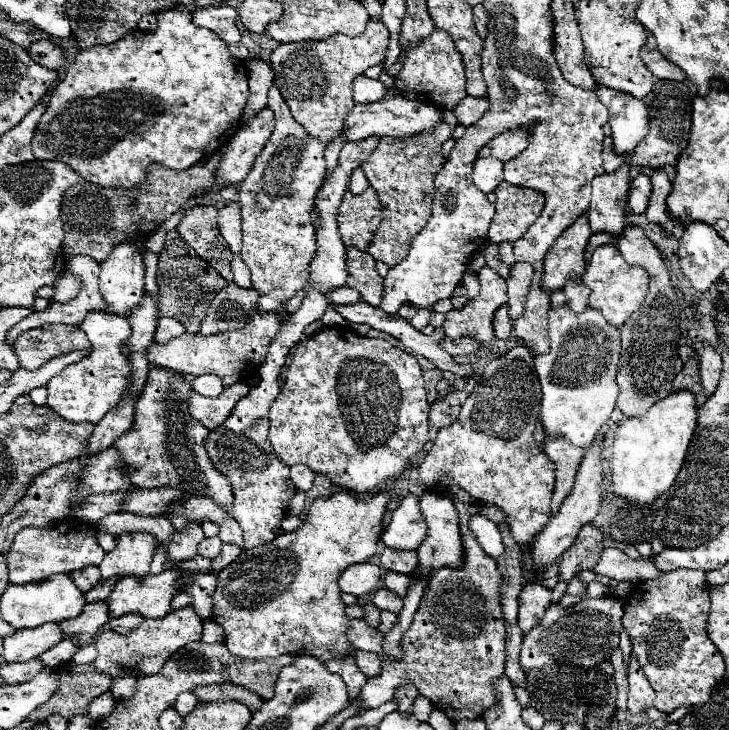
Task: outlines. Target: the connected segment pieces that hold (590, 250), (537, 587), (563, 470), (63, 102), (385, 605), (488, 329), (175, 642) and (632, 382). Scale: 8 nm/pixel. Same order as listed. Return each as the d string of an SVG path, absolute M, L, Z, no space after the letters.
M592 234L592 236L590 236L590 242L588 242L588 246L586 246L586 262L592 258L592 254L594 254L594 250L596 250L598 246L608 244L608 242L614 242L614 238L610 238L610 234Z
M530 582L530 584L524 584L520 596L518 596L518 602L520 602L520 610L518 610L518 626L520 630L526 634L530 632L546 614L548 606L552 604L550 602L550 590L544 588L542 584L538 582Z
M546 438L544 452L556 464L556 488L554 488L552 506L550 506L550 512L556 514L560 502L572 492L584 450L572 446L566 438Z
M176 6L172 10L164 10L158 14L158 28L154 32L130 32L122 36L120 40L112 44L98 44L90 50L80 50L78 56L72 62L72 68L66 70L64 78L58 80L58 84L52 88L48 96L48 108L42 114L34 138L32 138L32 152L38 160L60 160L66 162L76 174L80 174L84 180L94 182L98 186L118 186L118 188L134 188L144 182L146 178L146 168L152 162L164 164L172 170L186 170L192 164L208 158L210 154L218 152L220 146L226 144L226 138L230 140L234 132L240 126L242 118L242 108L248 100L248 74L246 74L246 62L240 58L234 58L228 50L228 44L212 30L208 28L198 28L190 20L190 10L186 6Z
M380 588L380 590L374 594L372 602L374 602L374 606L376 606L378 610L382 610L382 612L388 610L388 612L400 614L400 610L402 610L402 600L400 600L394 592L390 592L390 590L386 590L386 588Z
M480 252L472 256L472 260L470 260L470 264L468 264L468 270L478 272L482 290L480 290L478 298L470 300L464 308L460 308L460 310L450 310L450 312L446 314L446 320L444 320L444 326L442 326L442 328L444 328L446 338L452 338L452 340L454 340L454 338L462 338L462 336L470 336L470 338L476 338L476 340L480 340L480 342L490 342L490 340L494 340L492 316L494 316L494 312L498 310L498 306L502 306L502 304L506 302L506 280L504 280L498 272L494 272L494 270L490 270L490 268L484 266L484 258L482 258Z
M192 606L172 610L170 614L166 614L166 618L144 620L136 630L132 630L126 636L116 634L114 630L102 630L94 642L98 648L94 668L100 670L100 674L110 676L112 680L122 676L140 678L140 676L158 674L172 654L176 654L182 646L200 640L200 636L202 636L202 620L198 618Z
M628 226L618 238L616 246L622 252L628 264L642 266L650 274L650 290L640 306L626 324L620 328L622 334L622 358L618 364L618 386L620 396L616 406L624 412L624 416L640 416L654 402L666 398L672 392L674 380L674 362L678 360L678 348L682 342L682 334L678 328L678 300L670 282L670 274L666 270L664 258L656 250L656 246L646 238L640 228Z

